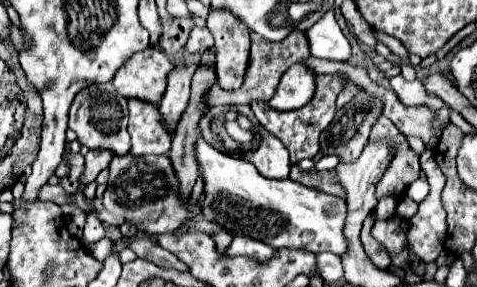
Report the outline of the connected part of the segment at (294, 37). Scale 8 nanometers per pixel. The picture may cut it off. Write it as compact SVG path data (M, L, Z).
M292 31L280 43L270 42L254 32L250 33L250 38L250 67L248 67L244 85L238 91L230 91L228 95L220 95L220 87L218 87L218 83L214 83L214 87L210 87L210 91L206 91L206 103L210 103L210 107L206 107L206 109L212 109L216 105L242 105L242 103L250 105L252 101L270 101L282 73L290 65L294 65L302 59L308 59L308 39L306 39L304 31Z

